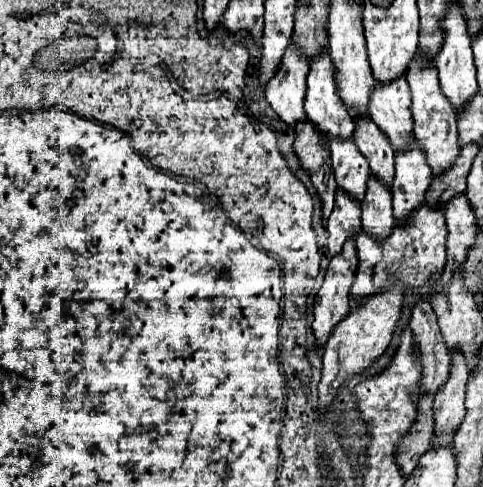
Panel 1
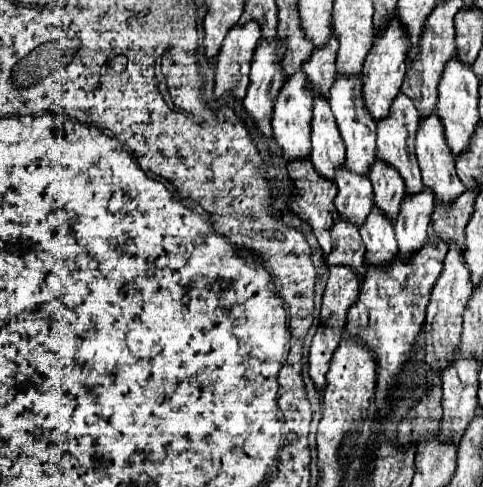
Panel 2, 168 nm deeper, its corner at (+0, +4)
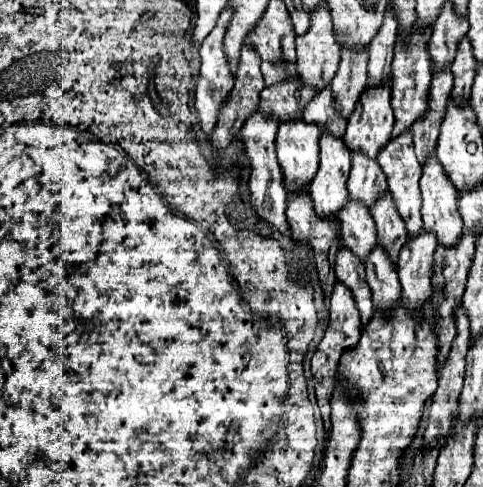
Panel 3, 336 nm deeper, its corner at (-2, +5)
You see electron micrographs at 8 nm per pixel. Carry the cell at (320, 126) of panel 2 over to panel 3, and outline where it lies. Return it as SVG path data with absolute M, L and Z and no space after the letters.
M322 133L320 137L320 167L310 183L310 199L314 211L322 219L338 221L340 209L348 201L348 181L350 173L350 151L342 139Z

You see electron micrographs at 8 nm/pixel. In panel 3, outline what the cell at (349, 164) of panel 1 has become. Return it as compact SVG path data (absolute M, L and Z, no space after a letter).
M350 199L340 211L340 227L342 245L366 263L366 257L376 247L376 229L370 211L364 205Z

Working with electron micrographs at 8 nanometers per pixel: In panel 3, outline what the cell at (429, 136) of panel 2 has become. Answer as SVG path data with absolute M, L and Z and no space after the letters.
M430 157L424 165L420 189L424 231L434 233L438 245L456 245L464 227L458 213L458 191L446 177L442 165L438 165L436 157Z

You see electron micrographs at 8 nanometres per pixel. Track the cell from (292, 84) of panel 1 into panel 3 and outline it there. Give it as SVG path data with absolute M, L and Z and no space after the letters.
M304 121L280 123L276 135L278 165L284 173L286 191L308 189L318 171L318 139L322 131Z

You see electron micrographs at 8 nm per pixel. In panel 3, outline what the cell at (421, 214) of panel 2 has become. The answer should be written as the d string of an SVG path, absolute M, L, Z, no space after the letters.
M422 231L416 239L408 241L400 251L398 279L402 285L402 299L410 309L418 309L422 301L432 297L436 237Z

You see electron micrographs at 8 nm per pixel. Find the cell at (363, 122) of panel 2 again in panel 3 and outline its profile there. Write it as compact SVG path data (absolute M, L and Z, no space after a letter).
M360 151L352 153L352 171L348 177L350 199L372 207L382 193L386 193L386 177L380 165Z

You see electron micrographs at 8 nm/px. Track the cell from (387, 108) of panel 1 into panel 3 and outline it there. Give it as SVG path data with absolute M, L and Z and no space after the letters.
M412 131L402 133L400 137L388 141L386 147L382 147L380 155L378 155L378 165L382 167L386 181L388 181L388 191L396 203L396 209L400 213L400 217L406 223L406 231L408 237L414 239L418 235L418 231L422 231L422 215L420 215L420 207L422 207L422 197L418 193L418 181L422 175L422 167L416 161L414 155L414 147L412 147Z

